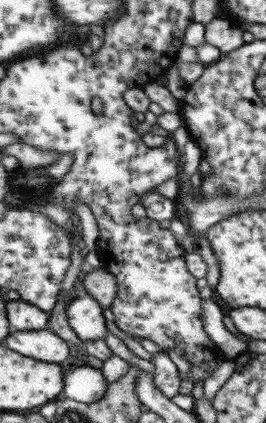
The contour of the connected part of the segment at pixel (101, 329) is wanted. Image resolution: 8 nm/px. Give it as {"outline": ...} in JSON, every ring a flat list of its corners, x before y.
{"outline":[[89,294,70,298,66,306,66,319,71,331,79,340,101,340,105,338,106,321,101,315,102,307]]}

